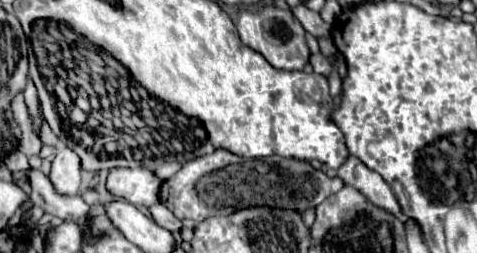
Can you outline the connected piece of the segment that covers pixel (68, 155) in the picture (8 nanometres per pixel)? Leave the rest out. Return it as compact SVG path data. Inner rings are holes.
M62 147L54 157L50 171L50 179L56 191L62 195L76 195L82 179L80 173L82 173L80 157L70 147Z

